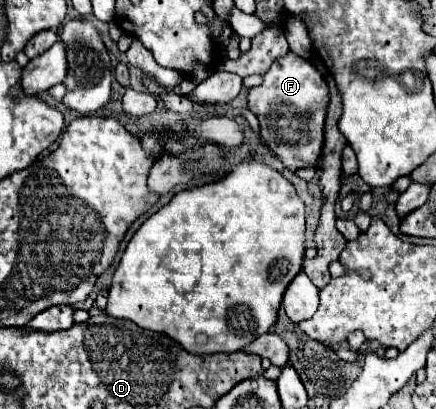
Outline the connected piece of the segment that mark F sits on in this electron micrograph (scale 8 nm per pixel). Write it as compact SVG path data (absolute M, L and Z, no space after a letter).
M295 53L279 57L279 61L275 61L271 69L263 75L263 83L259 87L253 87L253 93L249 95L249 109L251 113L257 115L261 123L261 137L265 145L291 171L307 165L313 167L319 165L327 103L329 103L327 83L309 61Z

